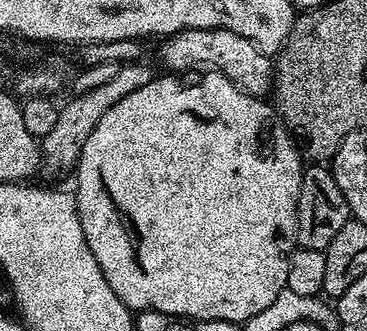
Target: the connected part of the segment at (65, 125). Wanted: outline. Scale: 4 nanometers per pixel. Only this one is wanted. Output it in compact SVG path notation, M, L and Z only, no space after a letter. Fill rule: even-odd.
M119 65L117 75L113 75L113 79L109 79L109 83L101 83L101 87L95 87L93 91L87 91L72 96L72 101L67 106L63 105L57 115L56 126L42 138L41 153L44 158L47 157L55 165L67 169L76 164L79 159L79 153L85 147L85 139L89 139L89 135L93 131L93 127L97 127L97 123L101 119L101 115L105 115L105 111L109 111L109 107L113 107L121 99L125 99L125 95L129 95L133 91L137 91L141 87L145 87L145 83L154 81L157 76L157 70L151 65Z

